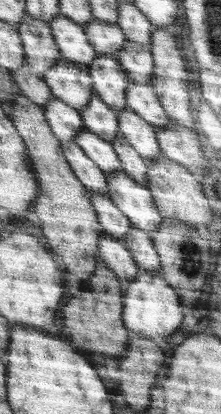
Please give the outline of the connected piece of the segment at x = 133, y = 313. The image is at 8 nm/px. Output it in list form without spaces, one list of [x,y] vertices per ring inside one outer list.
[[[140,270],[140,273],[124,286],[125,294],[125,322],[133,334],[144,335],[152,339],[166,341],[170,339],[178,329],[184,327],[188,315],[183,307],[181,294],[165,278],[164,275]]]

